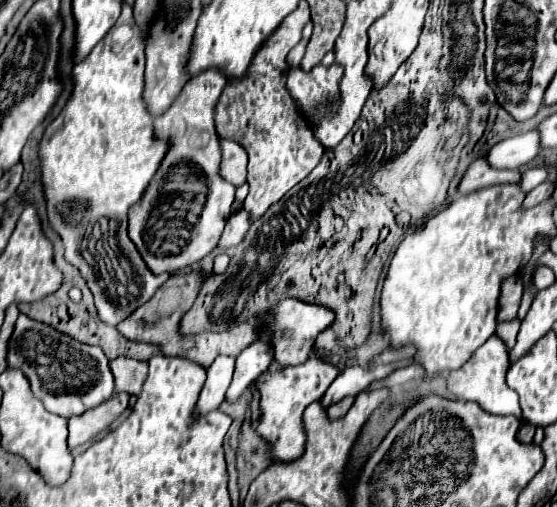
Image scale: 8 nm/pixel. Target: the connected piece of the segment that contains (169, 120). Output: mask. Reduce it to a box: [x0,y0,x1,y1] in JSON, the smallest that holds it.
[129,69,235,273]

